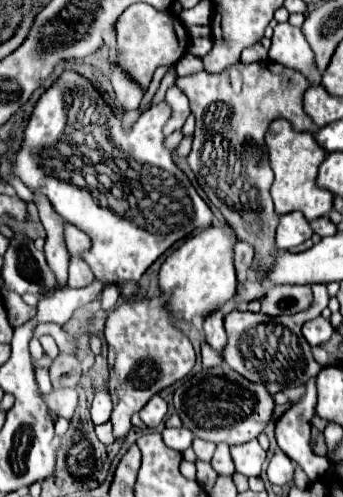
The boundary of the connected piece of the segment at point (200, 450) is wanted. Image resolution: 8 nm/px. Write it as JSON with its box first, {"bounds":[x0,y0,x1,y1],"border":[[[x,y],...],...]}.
{"bounds":[193,439,215,461],"border":[[[195,439],[193,441],[193,451],[201,461],[211,461],[215,445],[211,441],[203,441],[203,439]]]}

